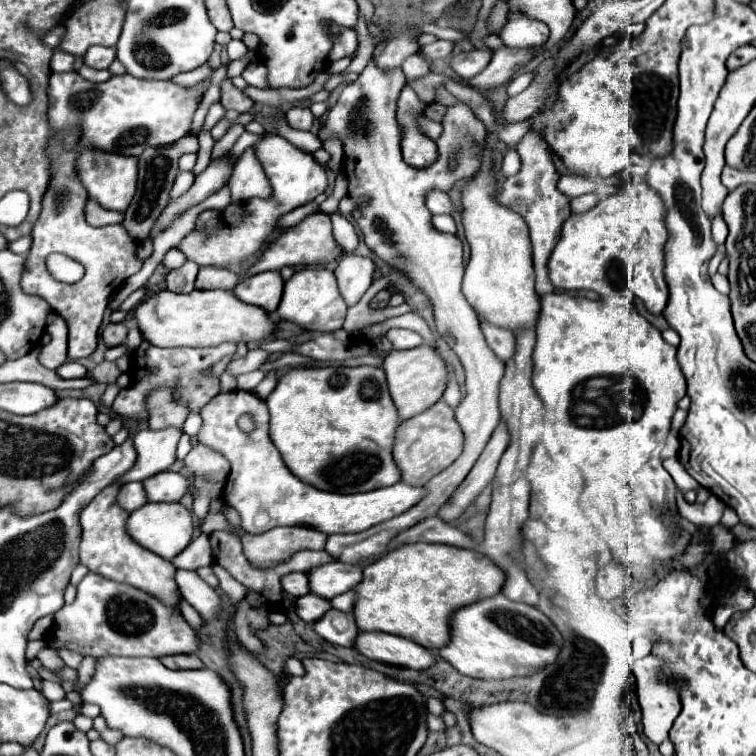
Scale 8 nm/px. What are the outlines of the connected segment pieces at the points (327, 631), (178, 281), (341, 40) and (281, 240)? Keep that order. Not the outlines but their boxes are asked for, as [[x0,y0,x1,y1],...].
[[314,609,358,647],[166,261,198,293],[328,27,358,61],[244,213,340,277]]

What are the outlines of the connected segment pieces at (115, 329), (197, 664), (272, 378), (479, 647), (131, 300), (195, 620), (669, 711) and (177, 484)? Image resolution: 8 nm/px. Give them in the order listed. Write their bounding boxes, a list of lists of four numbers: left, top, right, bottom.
[[102,323,126,347],[160,655,204,669],[254,371,276,399],[438,593,562,679],[117,287,148,311],[179,599,203,630],[634,655,680,745],[144,471,190,503]]

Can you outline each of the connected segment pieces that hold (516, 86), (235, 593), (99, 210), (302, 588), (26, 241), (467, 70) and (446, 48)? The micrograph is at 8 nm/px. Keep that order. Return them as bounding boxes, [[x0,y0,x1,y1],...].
[[507,73,534,96],[212,563,246,603],[86,199,122,227],[282,573,310,597],[6,237,32,257],[450,49,492,79],[420,39,454,59]]

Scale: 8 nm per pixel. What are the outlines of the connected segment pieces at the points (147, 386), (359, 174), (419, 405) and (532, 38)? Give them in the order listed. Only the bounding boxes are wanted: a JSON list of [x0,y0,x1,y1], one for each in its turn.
[[112,341,236,421],[318,61,504,565],[382,345,448,419],[500,15,548,47]]

